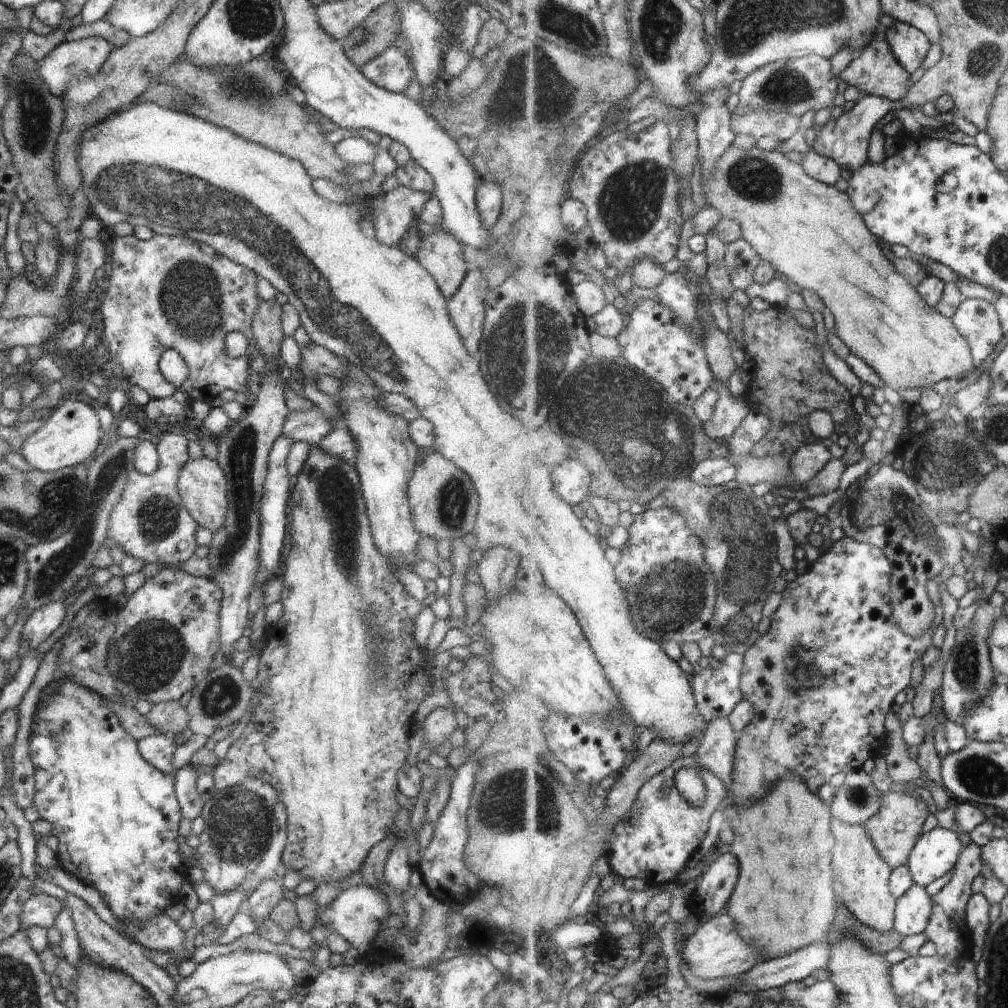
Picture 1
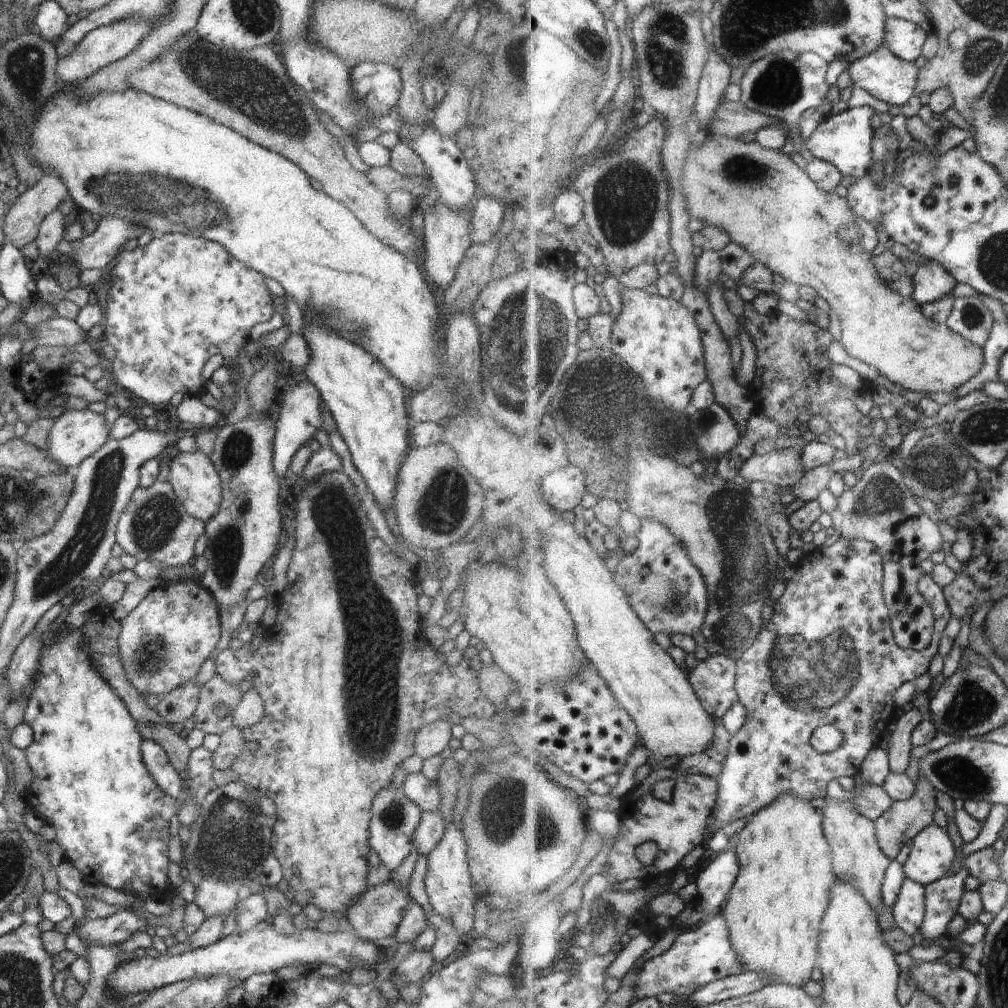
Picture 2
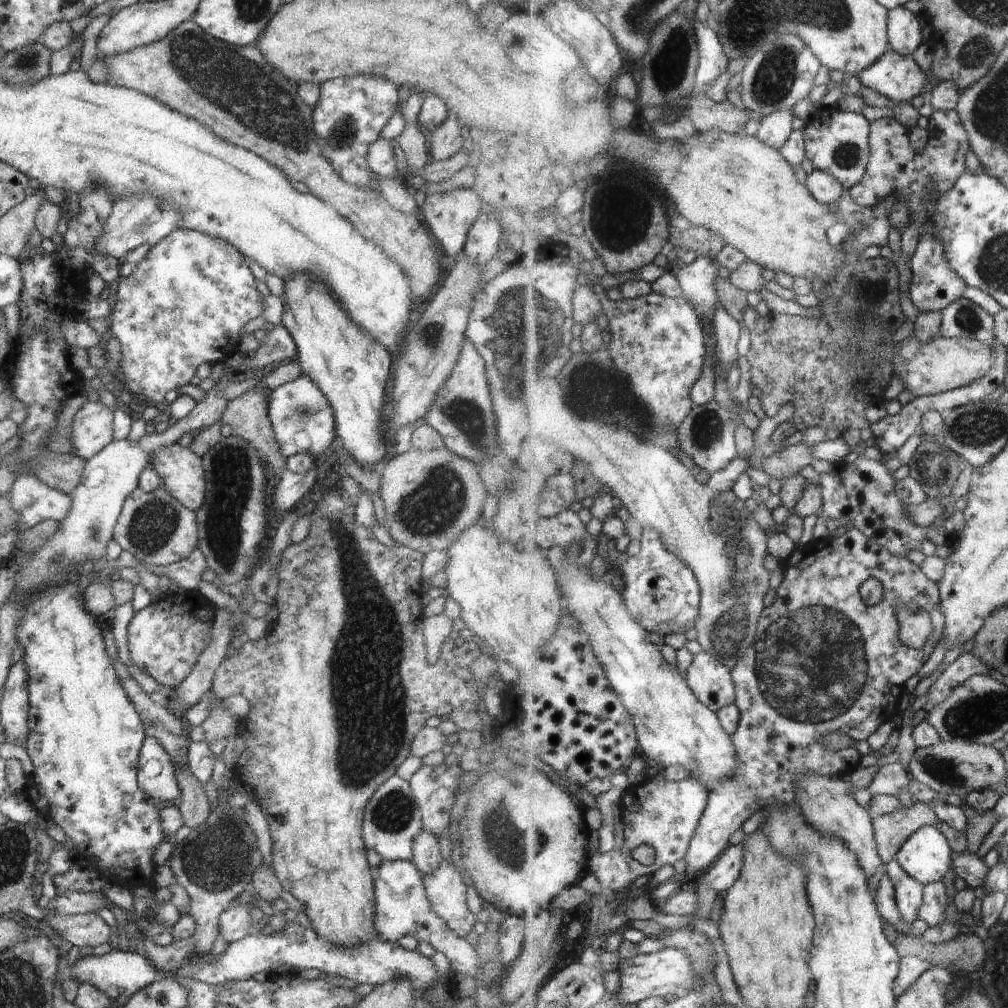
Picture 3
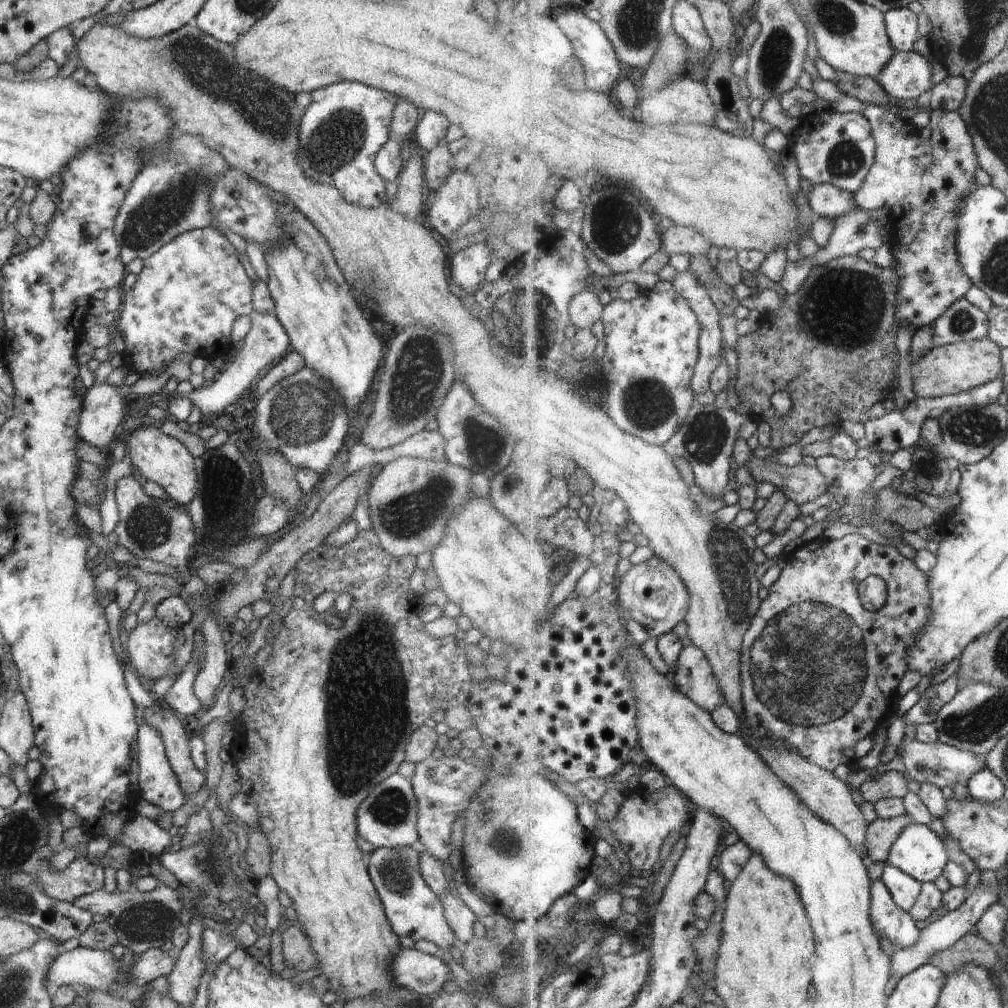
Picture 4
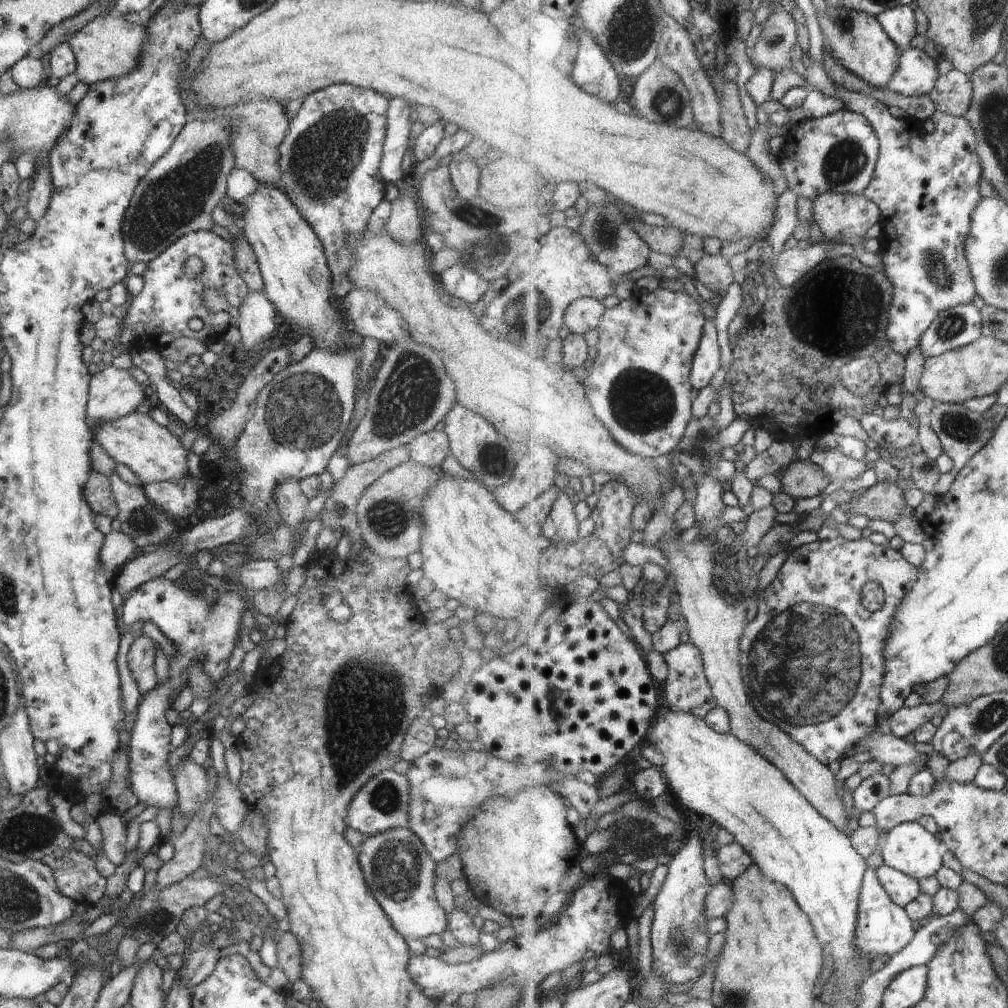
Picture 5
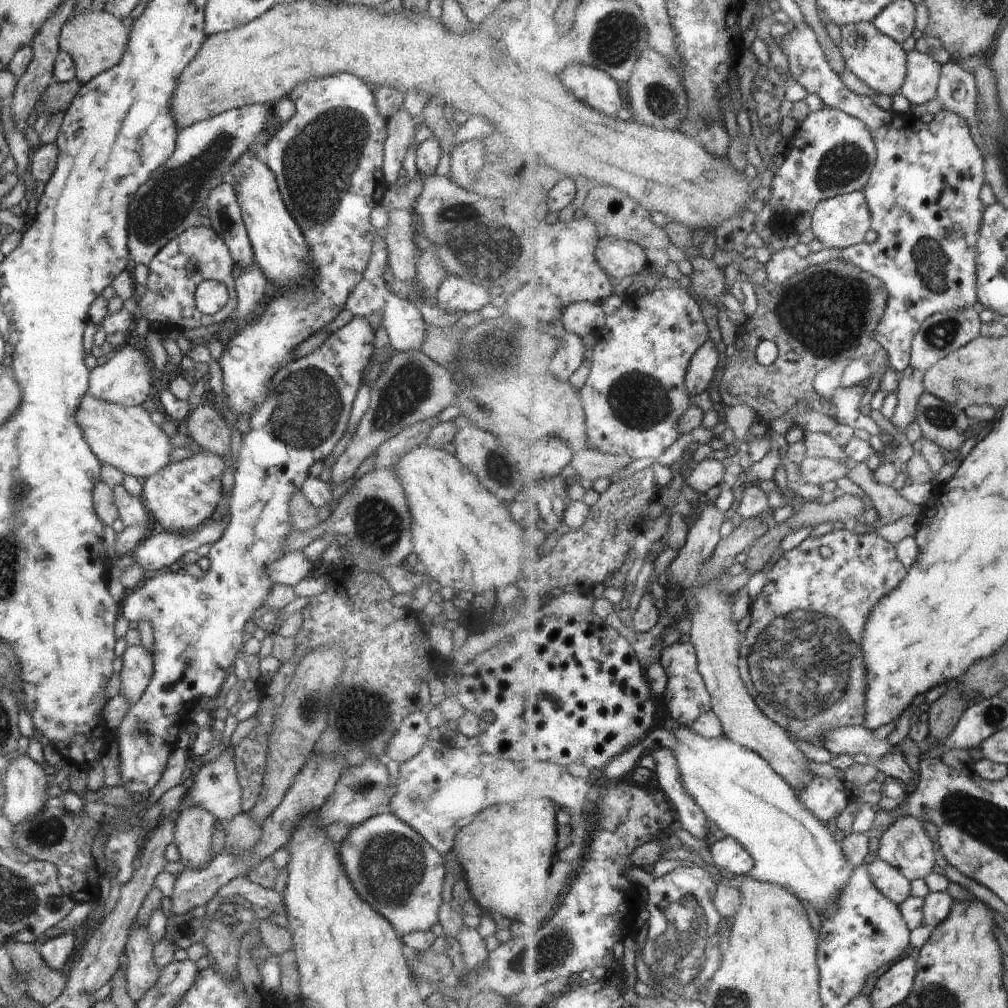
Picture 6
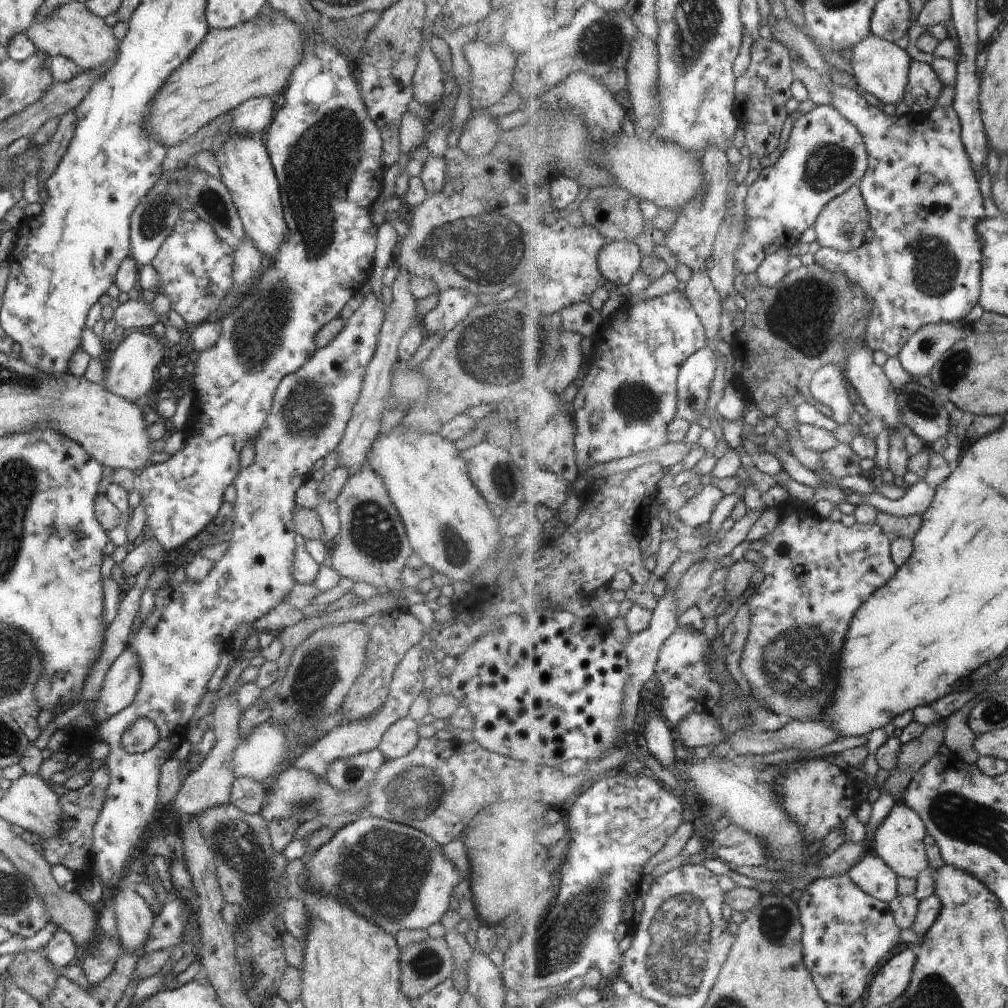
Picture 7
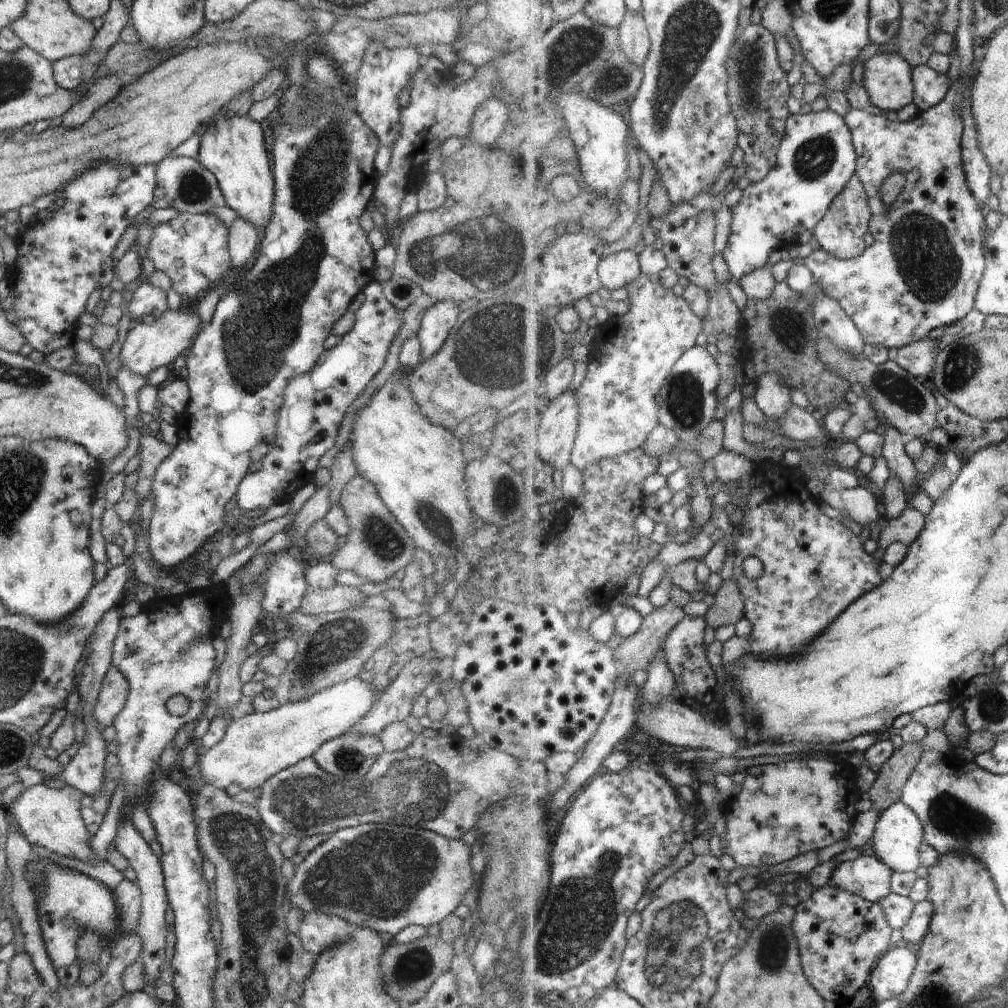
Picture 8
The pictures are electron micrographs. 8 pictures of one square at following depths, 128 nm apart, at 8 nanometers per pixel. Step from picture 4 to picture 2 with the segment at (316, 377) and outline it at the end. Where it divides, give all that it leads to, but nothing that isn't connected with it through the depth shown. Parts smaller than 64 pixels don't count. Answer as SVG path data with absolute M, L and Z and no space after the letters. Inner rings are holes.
M304 377L299 380L299 383L285 388L280 409L276 414L273 438L273 467L277 478L286 474L292 458L302 446L315 445L314 434L322 429L320 426L322 426L323 402L319 390Z

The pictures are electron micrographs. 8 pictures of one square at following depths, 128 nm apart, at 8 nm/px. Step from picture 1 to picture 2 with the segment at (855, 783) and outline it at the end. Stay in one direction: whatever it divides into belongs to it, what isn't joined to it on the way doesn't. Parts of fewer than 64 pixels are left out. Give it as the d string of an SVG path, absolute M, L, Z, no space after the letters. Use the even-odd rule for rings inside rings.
M861 774L856 776L856 790L855 799L852 800L856 803L861 813L867 817L877 821L885 812L888 812L895 803L892 795L884 788L878 785L866 785L863 782Z

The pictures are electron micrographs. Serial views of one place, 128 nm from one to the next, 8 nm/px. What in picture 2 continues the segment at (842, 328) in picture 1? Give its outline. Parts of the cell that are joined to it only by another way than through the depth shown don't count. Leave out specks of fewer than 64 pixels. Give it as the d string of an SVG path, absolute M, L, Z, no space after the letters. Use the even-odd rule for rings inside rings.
M710 134L702 147L694 148L689 154L681 184L687 192L692 216L728 231L734 243L744 247L756 261L769 266L781 280L791 280L799 288L816 288L842 321L845 350L854 358L875 366L893 383L916 392L954 392L983 371L987 358L980 345L946 323L929 319L914 297L906 299L889 287L879 275L874 255L864 250L862 241L852 244L840 238L839 228L855 223L857 217L849 199L824 190L783 149L766 148L758 140L744 142Z

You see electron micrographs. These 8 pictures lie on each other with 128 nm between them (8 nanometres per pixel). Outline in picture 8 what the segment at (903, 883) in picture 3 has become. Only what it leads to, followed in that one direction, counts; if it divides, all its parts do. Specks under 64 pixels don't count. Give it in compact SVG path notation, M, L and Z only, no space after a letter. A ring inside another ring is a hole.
M878 856L844 861L835 870L831 884L880 903L892 892L893 870Z

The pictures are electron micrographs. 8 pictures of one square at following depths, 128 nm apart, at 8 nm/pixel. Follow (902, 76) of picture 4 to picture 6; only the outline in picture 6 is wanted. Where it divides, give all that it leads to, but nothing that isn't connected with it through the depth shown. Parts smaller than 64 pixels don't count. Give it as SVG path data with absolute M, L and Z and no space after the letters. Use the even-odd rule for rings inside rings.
M914 49L908 52L910 71L902 94L912 106L925 105L939 98L943 64L934 56Z

